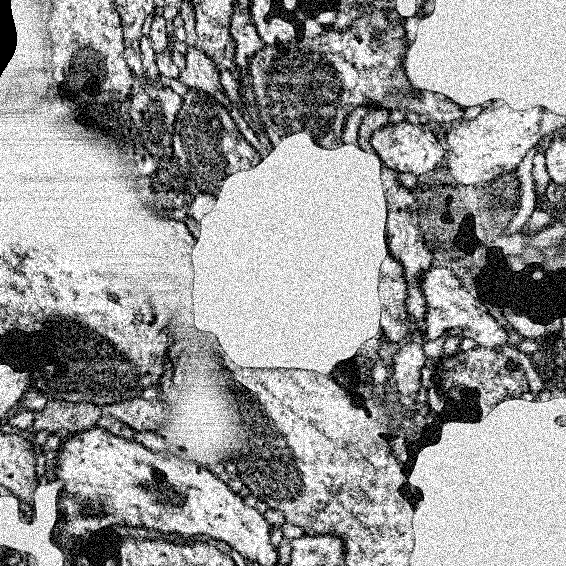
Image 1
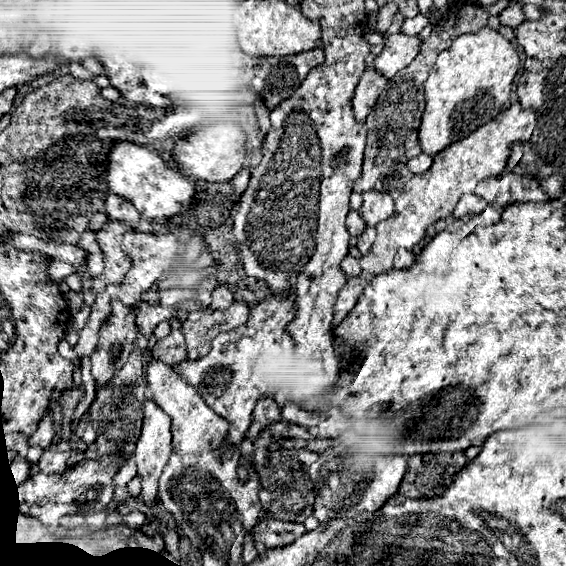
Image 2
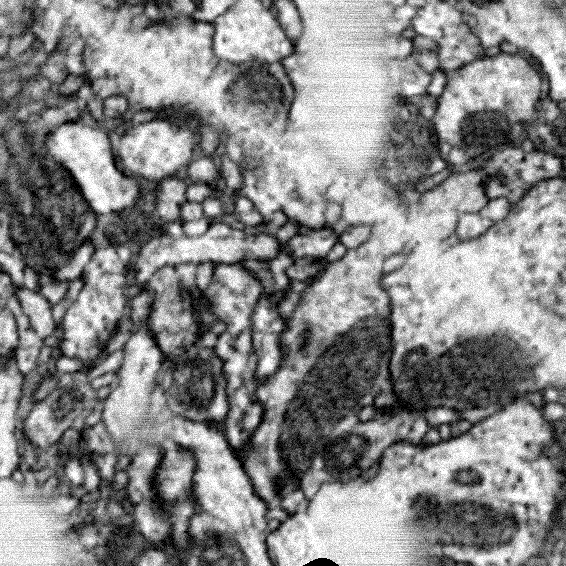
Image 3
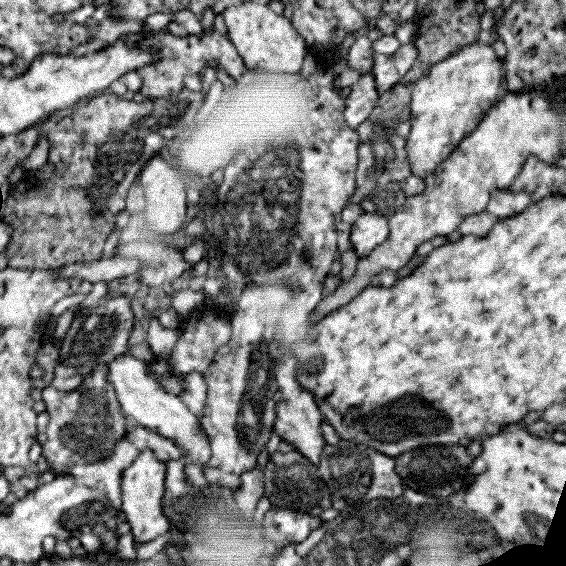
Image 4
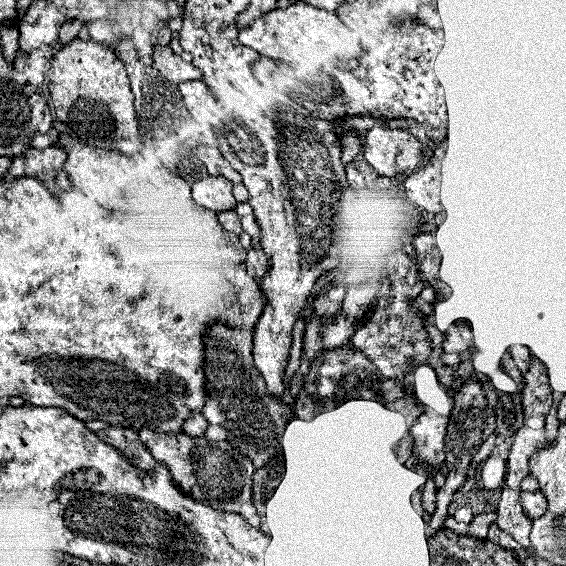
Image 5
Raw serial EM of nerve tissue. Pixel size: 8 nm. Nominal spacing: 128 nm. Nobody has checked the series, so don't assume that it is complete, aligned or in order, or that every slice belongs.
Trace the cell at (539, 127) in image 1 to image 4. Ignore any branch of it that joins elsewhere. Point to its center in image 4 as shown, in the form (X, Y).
(165, 205)

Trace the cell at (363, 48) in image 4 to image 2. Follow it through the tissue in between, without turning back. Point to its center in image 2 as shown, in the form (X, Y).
(387, 13)

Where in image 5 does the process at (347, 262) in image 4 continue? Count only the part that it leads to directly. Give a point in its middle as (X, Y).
(229, 220)

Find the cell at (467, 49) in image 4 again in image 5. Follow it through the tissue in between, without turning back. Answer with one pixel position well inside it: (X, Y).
(91, 90)

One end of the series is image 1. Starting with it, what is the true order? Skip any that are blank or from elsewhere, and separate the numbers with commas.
1, 3, 5, 2, 4

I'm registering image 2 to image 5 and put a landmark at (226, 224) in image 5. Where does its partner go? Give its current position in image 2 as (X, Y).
(368, 234)

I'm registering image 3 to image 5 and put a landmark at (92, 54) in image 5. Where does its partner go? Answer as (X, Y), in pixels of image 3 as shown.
(485, 78)

